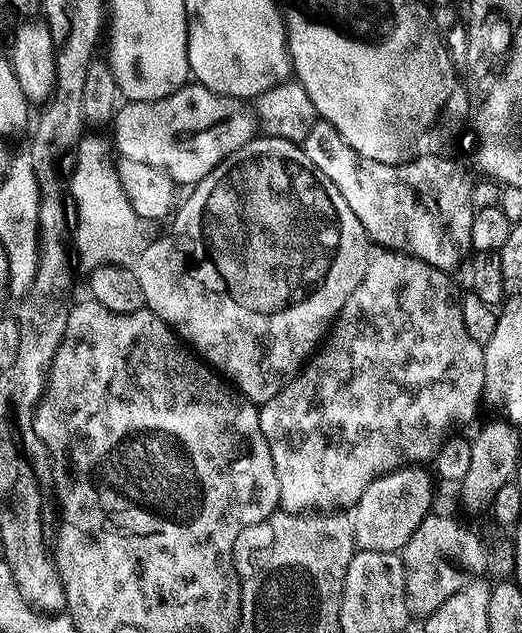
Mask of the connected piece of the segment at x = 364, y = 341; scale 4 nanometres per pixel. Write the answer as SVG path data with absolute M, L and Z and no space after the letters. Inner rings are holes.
M387 248L381 249L379 252L373 253L369 257L365 265L365 275L362 276L362 282L358 284L358 288L354 288L354 292L350 292L350 300L346 300L346 304L340 309L339 314L336 315L334 321L331 323L330 329L323 342L320 343L315 354L300 367L299 374L295 374L287 384L282 388L282 392L278 392L278 396L274 396L274 400L263 403L259 407L260 423L262 424L262 436L266 436L266 444L270 448L270 456L274 460L274 472L278 475L278 492L280 493L279 509L285 514L306 514L309 512L348 512L355 506L356 501L362 496L362 492L366 492L366 488L370 484L374 484L374 480L378 480L382 475L389 474L395 470L401 469L413 464L428 464L435 459L436 454L440 450L444 439L449 437L452 425L456 421L464 422L467 418L472 417L476 408L482 404L484 397L484 347L479 346L470 337L470 332L466 332L466 324L462 324L462 298L458 293L456 295L456 286L451 282L449 275L443 270L434 268L430 264L426 264L422 260L415 258L413 254L405 254L389 250Z

